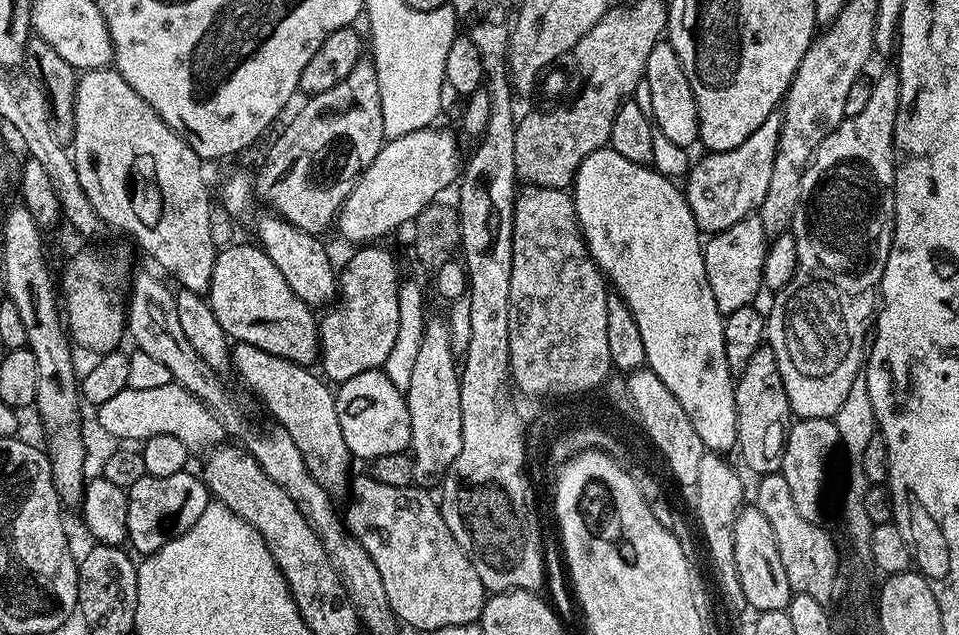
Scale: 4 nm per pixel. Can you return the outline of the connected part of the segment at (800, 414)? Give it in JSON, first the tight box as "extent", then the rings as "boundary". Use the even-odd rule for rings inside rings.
{"extent":[766,70,900,420],"boundary":[[[895,70],[875,77],[866,107],[859,114],[845,116],[822,146],[818,146],[802,174],[800,205],[794,210],[790,229],[798,246],[798,266],[794,278],[790,278],[781,292],[775,293],[776,301],[766,312],[766,344],[778,362],[778,374],[782,374],[782,386],[786,386],[793,417],[802,420],[833,419],[846,401],[856,376],[861,375],[866,360],[866,341],[878,311],[880,279],[894,234],[896,162],[892,135],[899,93],[900,76]]]}

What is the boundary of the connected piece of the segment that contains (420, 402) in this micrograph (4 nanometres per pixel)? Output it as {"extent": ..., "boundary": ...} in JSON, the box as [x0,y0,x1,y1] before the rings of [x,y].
{"extent":[406,319,462,477],"boundary":[[[429,319],[424,337],[418,346],[418,362],[410,374],[406,393],[410,410],[410,455],[416,465],[417,477],[443,477],[462,450],[462,406],[460,405],[460,374],[458,356],[452,350],[447,319]]]}

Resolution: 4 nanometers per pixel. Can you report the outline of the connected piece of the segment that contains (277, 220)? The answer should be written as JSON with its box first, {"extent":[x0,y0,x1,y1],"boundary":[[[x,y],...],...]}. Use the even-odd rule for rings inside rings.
{"extent":[256,214,338,306],"boundary":[[[269,214],[257,218],[256,236],[259,247],[263,248],[270,262],[278,266],[290,290],[294,290],[294,294],[298,294],[302,302],[306,302],[309,306],[317,306],[316,304],[328,306],[337,299],[338,272],[335,267],[332,269],[332,260],[328,257],[328,252],[320,241],[323,239],[319,235],[298,230],[298,226],[286,222],[281,216]]]}

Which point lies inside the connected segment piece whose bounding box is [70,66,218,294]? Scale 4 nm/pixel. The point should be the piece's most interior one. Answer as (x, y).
(141, 178)

